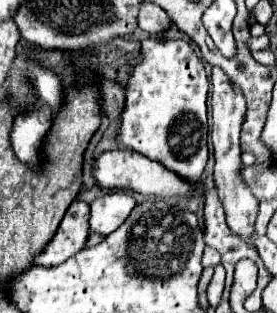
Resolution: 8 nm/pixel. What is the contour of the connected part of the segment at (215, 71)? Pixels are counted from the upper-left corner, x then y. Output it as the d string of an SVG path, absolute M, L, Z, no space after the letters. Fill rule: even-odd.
M212 68L212 146L214 146L214 156L216 156L216 166L214 166L214 180L218 186L218 196L220 202L226 210L226 220L232 232L240 234L242 238L250 238L254 230L254 220L258 212L258 202L252 196L252 192L242 184L238 172L240 172L240 128L244 122L246 114L246 102L242 92L228 80L228 76L220 68Z

